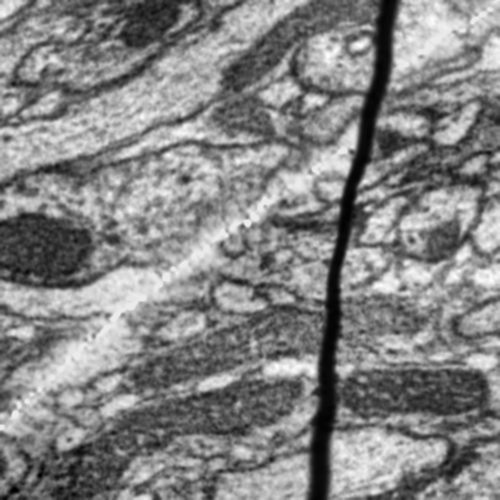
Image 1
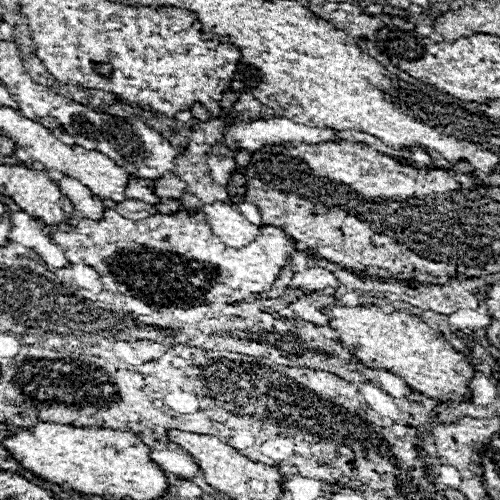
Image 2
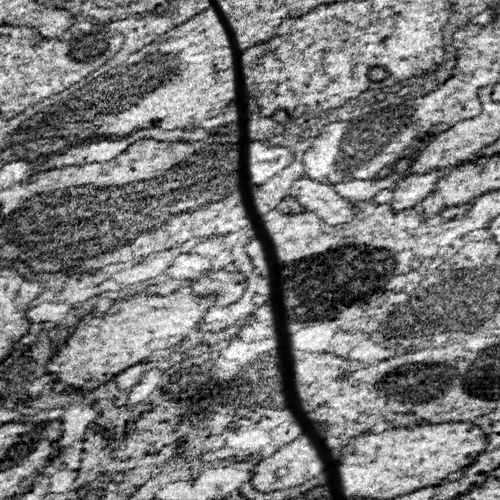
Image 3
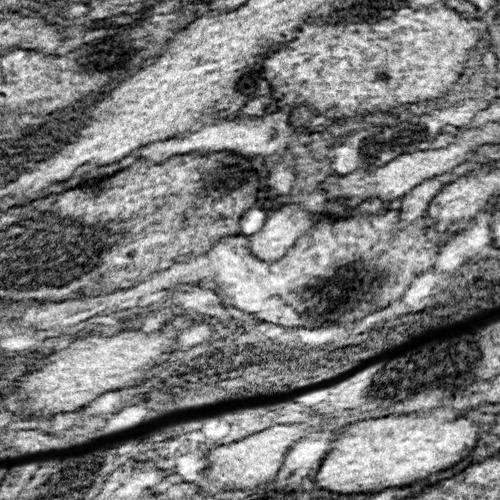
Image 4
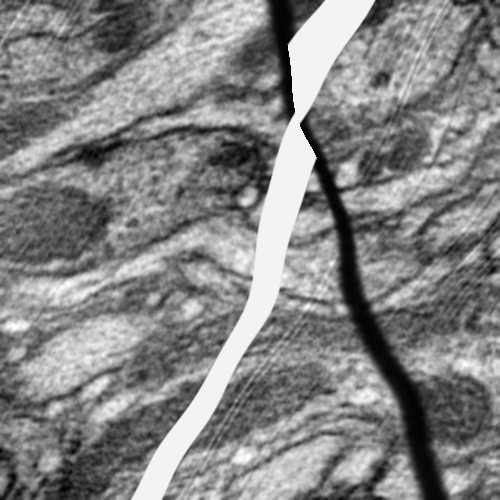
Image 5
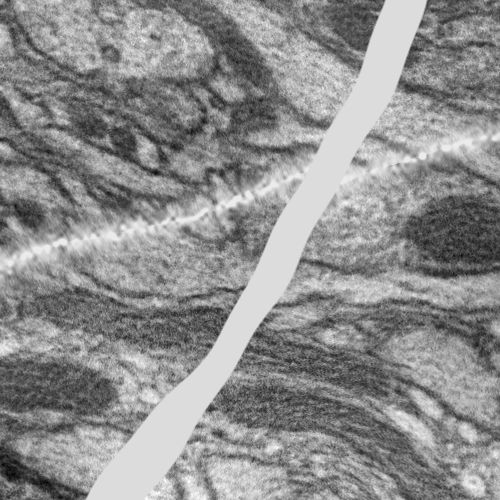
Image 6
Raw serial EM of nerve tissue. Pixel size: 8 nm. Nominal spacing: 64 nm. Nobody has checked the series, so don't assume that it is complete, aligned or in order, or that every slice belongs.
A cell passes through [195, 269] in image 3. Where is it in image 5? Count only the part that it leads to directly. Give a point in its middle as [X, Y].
[204, 275]

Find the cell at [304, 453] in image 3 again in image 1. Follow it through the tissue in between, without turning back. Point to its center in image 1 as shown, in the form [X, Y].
[296, 480]

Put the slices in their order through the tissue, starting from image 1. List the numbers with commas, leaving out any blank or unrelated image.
1, 6, 5, 4, 2, 3

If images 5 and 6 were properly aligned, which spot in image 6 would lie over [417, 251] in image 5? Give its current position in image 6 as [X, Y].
[67, 218]

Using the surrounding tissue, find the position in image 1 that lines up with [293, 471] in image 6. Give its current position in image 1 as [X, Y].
[220, 478]

